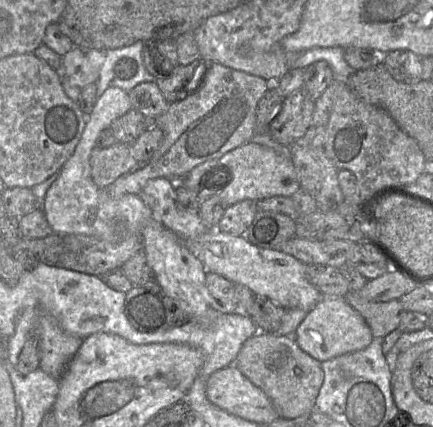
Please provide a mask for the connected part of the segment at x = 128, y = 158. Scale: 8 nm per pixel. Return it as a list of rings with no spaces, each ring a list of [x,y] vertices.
[[[116,142],[110,147],[94,147],[90,154],[91,177],[99,188],[106,188],[119,177],[138,168],[131,146]]]

